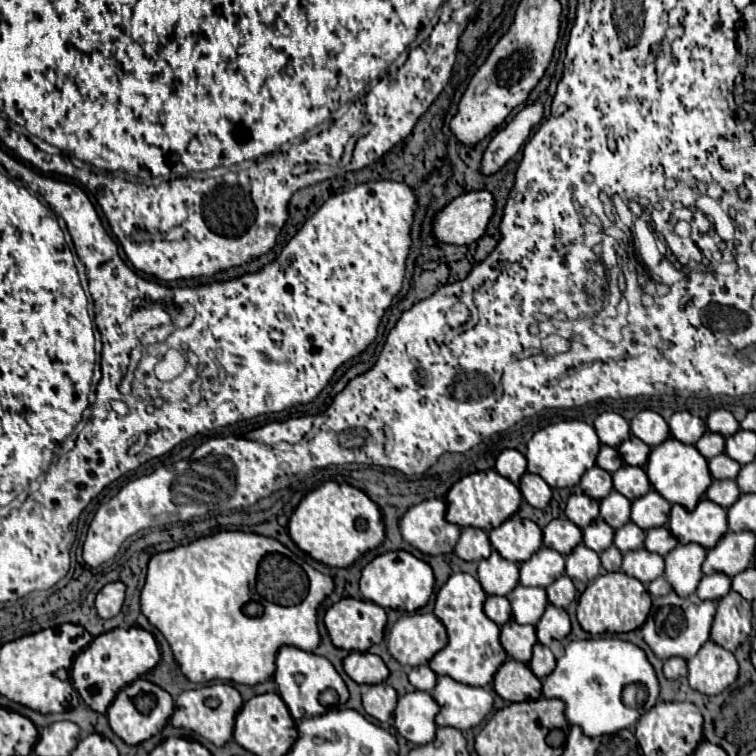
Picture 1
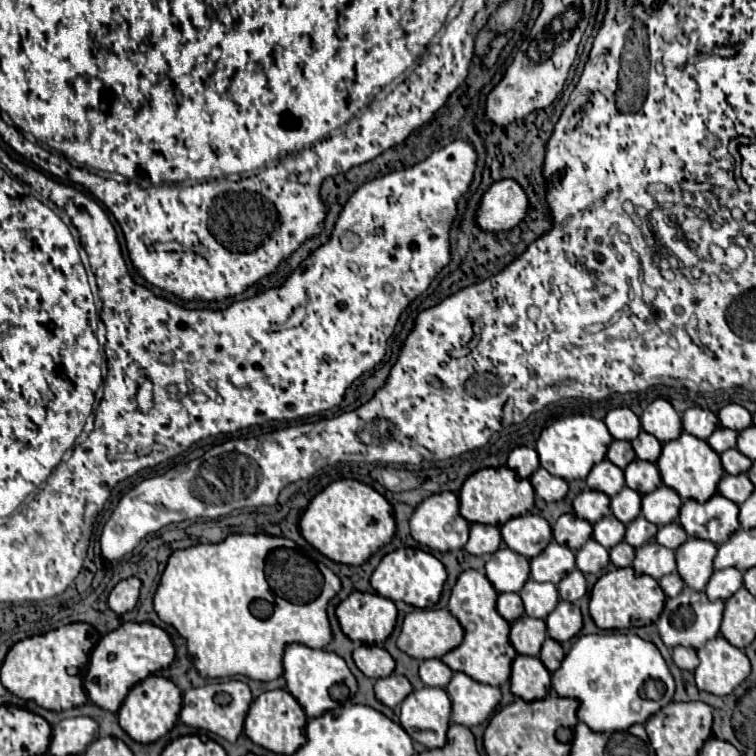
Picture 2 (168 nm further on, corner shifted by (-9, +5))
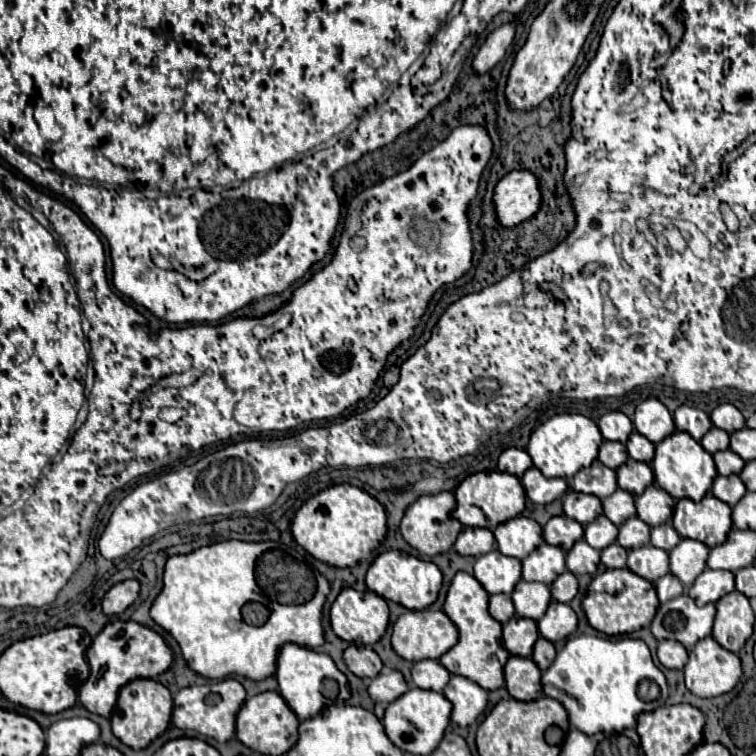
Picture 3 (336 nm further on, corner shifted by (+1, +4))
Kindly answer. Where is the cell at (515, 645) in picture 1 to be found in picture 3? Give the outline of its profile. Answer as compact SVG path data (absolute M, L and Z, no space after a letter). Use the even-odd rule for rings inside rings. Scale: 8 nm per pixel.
M515 615L503 625L503 643L511 655L531 657L537 639L539 639L539 629L533 619Z

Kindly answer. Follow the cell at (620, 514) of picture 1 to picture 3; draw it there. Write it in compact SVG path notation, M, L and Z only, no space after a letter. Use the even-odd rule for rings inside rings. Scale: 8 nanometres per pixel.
M617 489L613 495L603 499L603 513L607 515L607 519L611 523L615 523L617 527L635 515L635 503L633 503L633 495L629 495L623 489Z

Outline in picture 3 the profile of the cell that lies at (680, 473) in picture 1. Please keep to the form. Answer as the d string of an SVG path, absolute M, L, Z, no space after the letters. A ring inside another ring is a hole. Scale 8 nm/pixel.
M675 431L673 435L665 437L661 443L655 445L653 475L657 485L665 489L669 495L673 495L675 499L687 497L691 501L701 501L711 489L711 483L717 477L717 469L713 457L701 447L699 441L695 441L691 435Z

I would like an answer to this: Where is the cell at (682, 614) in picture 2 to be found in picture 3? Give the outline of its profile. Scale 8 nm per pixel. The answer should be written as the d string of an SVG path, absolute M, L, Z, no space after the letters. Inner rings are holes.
M683 593L659 607L651 623L651 633L657 641L675 639L685 649L693 649L699 639L711 635L713 619L715 619L713 603L697 607L693 599L687 593Z

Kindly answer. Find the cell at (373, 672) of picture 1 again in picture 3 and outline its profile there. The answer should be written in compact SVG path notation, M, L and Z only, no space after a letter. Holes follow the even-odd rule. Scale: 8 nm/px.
M349 645L345 649L345 663L351 669L351 673L355 673L361 679L377 677L383 667L379 655L365 645Z

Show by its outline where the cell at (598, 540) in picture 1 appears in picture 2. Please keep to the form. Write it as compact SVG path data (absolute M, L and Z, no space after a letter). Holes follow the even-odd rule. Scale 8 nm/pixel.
M605 516L603 520L593 524L593 538L607 550L617 546L623 540L623 534L625 534L625 524L621 524L615 516Z

